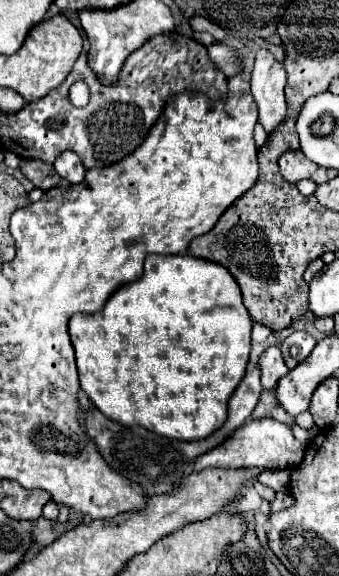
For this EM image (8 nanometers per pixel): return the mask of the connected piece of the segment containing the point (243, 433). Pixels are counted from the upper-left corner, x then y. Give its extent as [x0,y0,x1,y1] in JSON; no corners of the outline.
[193,418,305,470]

